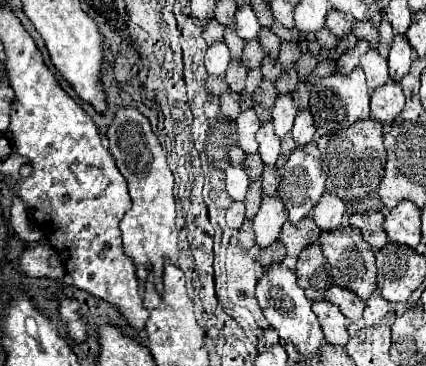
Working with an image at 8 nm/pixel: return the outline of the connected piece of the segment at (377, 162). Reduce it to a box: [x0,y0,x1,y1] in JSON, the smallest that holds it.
[318,118,386,200]

